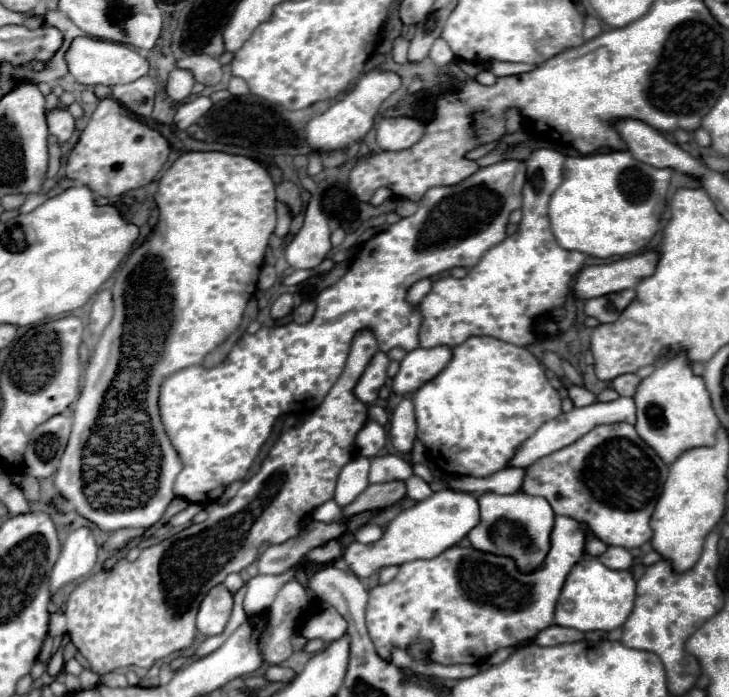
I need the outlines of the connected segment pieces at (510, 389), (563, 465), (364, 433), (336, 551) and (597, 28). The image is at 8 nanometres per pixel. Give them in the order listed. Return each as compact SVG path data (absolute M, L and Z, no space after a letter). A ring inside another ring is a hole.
M471 336L463 344L455 346L453 358L447 364L447 368L413 394L413 404L421 442L433 456L447 452L443 460L453 462L453 464L435 462L435 466L445 474L449 472L467 476L491 476L493 472L503 470L523 440L535 434L535 430L541 424L561 414L561 398L557 390L549 384L539 360L527 348L519 348L491 336Z
M627 422L615 424L599 424L573 444L539 458L525 470L521 492L531 496L543 496L557 516L569 516L579 524L585 524L595 538L605 542L607 546L621 546L621 548L639 548L651 540L653 532L649 526L649 518L653 514L655 502L661 496L663 482L667 480L669 466L651 450L635 432L635 426Z
M371 420L359 430L359 434L355 438L355 450L365 458L373 458L379 454L379 450L385 446L385 442L387 442L385 428Z
M335 538L335 540L329 540L325 542L323 546L317 546L313 550L309 550L305 556L303 556L303 562L301 564L331 564L333 560L341 558L341 540Z
M585 16L585 30L583 30L583 38L585 38L585 40L595 38L601 30L603 30L603 28L601 28L599 18L595 18L595 16Z

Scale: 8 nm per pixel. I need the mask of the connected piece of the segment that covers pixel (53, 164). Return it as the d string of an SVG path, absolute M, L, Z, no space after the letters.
M51 136L49 138L49 170L47 170L47 178L55 178L61 166L61 150L57 140Z

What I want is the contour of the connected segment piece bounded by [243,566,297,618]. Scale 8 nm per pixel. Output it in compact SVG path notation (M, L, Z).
M289 568L285 570L283 574L271 574L271 576L253 576L249 582L247 582L247 594L245 594L245 600L243 600L243 608L245 608L245 614L251 618L251 616L257 616L257 614L263 614L269 610L271 602L275 600L277 592L291 580L295 580L295 574L297 574L297 568Z

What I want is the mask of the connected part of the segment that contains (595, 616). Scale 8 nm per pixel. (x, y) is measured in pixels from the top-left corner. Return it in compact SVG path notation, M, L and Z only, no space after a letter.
M581 560L569 572L565 586L559 594L555 608L555 624L565 628L575 628L581 632L603 630L611 632L621 628L633 610L635 602L635 580L629 570L611 570L599 560Z

